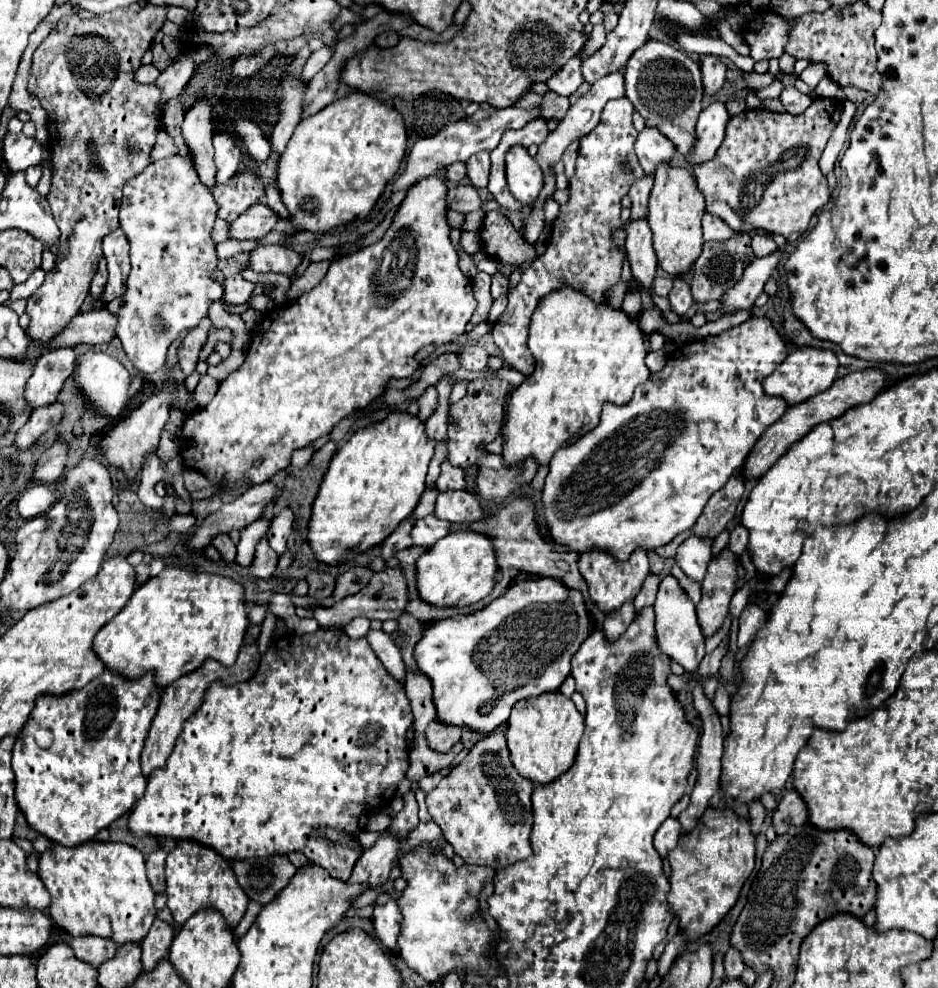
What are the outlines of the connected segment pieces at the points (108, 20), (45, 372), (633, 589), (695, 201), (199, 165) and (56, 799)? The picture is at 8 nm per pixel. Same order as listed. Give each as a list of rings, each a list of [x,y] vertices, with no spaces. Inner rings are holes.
[[[133,3],[83,21],[79,17],[65,17],[51,29],[49,37],[33,53],[27,91],[39,99],[41,107],[49,115],[51,191],[47,201],[61,229],[55,267],[45,275],[43,285],[27,301],[27,313],[31,315],[27,335],[33,339],[31,349],[37,355],[41,355],[39,343],[55,337],[79,313],[103,257],[101,241],[119,227],[121,189],[129,179],[137,177],[147,165],[151,165],[151,151],[159,131],[163,129],[161,87],[155,83],[137,83],[133,77],[141,67],[145,51],[151,47],[155,31],[163,27],[165,19],[165,7],[153,7],[149,3]]]
[[[59,347],[45,351],[35,365],[33,375],[25,387],[27,403],[37,409],[55,403],[65,379],[73,373],[77,363],[77,353],[73,347]]]
[[[589,549],[579,555],[579,571],[589,585],[591,599],[599,605],[601,611],[609,613],[613,609],[619,609],[625,601],[633,599],[639,593],[649,573],[649,559],[647,559],[647,551],[643,549],[635,549],[627,561],[619,561],[617,557],[605,553],[603,549]]]
[[[657,165],[655,183],[649,197],[649,227],[653,231],[653,247],[659,259],[659,265],[671,273],[685,273],[701,255],[703,233],[701,233],[701,217],[705,213],[705,199],[697,189],[695,177],[689,169],[677,165]]]
[[[199,97],[193,107],[187,111],[183,121],[183,135],[193,155],[197,175],[203,185],[215,185],[215,167],[213,167],[213,101],[209,97]]]
[[[105,669],[99,677],[89,681],[89,685],[71,691],[69,695],[41,695],[13,747],[13,773],[17,781],[15,797],[27,823],[53,843],[75,847],[93,839],[99,829],[109,827],[123,813],[131,811],[147,787],[139,755],[159,701],[161,689],[155,683],[153,671],[143,673],[137,681],[127,681],[119,673]],[[37,729],[49,729],[53,733],[51,747],[43,749],[37,745]]]

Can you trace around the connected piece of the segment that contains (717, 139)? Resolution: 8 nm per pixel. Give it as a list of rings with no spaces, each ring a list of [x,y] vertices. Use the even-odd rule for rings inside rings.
[[[713,101],[709,103],[697,121],[697,143],[695,151],[687,161],[693,163],[703,163],[713,159],[715,151],[719,149],[723,137],[725,137],[725,127],[729,121],[729,111],[723,101]]]

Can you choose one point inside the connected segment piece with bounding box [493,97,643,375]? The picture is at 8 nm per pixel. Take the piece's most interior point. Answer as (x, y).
(580, 253)

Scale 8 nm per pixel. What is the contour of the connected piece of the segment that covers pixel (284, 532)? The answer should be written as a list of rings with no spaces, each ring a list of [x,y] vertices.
[[[285,507],[273,521],[269,527],[269,545],[277,551],[277,555],[283,555],[283,551],[287,549],[287,539],[291,535],[291,523],[293,523],[293,511],[291,507]]]

